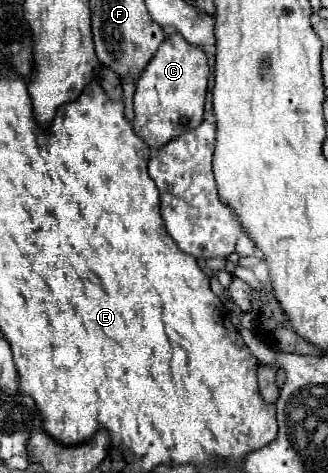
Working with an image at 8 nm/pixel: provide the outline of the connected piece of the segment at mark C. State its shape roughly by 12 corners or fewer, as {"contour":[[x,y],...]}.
{"contour":[[170,34],[134,94],[150,148],[204,120],[208,58]]}

